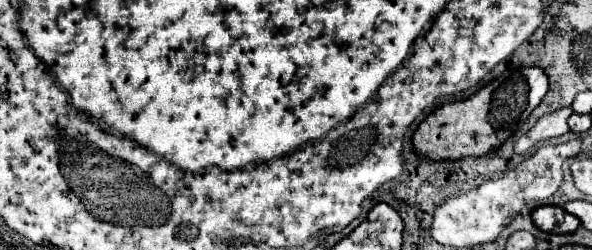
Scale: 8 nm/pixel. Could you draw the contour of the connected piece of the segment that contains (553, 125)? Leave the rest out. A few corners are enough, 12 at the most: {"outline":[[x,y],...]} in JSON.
{"outline":[[558,109],[538,119],[514,151],[524,155],[542,139],[566,135],[572,109]]}

